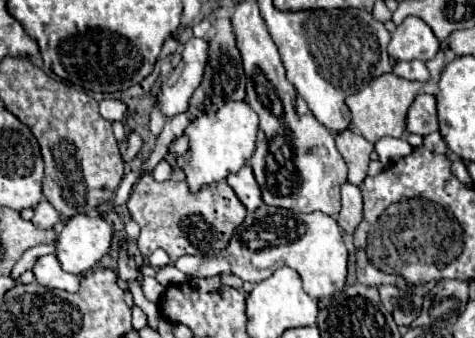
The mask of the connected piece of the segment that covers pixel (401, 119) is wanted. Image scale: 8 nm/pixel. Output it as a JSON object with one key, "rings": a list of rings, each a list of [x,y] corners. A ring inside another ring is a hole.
{"rings":[[[385,73],[371,83],[367,83],[359,93],[347,97],[347,107],[351,109],[351,129],[363,135],[367,141],[377,143],[381,137],[401,137],[405,133],[405,115],[413,99],[421,91],[421,83],[395,77],[395,73]]]}

